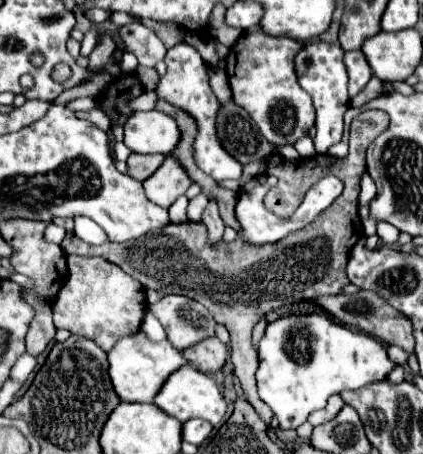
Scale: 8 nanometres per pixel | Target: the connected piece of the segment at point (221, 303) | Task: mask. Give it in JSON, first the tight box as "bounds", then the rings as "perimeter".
{"bounds":[63,111,389,425],"perimeter":[[[363,111],[351,123],[351,151],[347,157],[337,159],[331,155],[313,155],[305,161],[297,161],[297,181],[309,191],[321,177],[335,175],[345,183],[343,193],[317,221],[307,225],[301,231],[287,235],[285,239],[271,245],[249,245],[237,237],[231,243],[219,241],[213,249],[207,241],[207,227],[203,223],[167,223],[157,231],[149,231],[141,239],[127,243],[103,243],[93,247],[79,237],[71,235],[63,241],[63,251],[67,255],[85,255],[85,257],[105,257],[111,263],[119,265],[127,275],[137,279],[145,289],[157,289],[161,293],[177,293],[199,301],[217,323],[225,325],[231,335],[231,361],[235,375],[241,383],[241,389],[247,401],[255,407],[259,417],[269,425],[273,411],[261,401],[257,393],[255,371],[259,367],[257,349],[251,341],[251,329],[263,315],[271,311],[285,309],[287,305],[323,297],[323,295],[341,295],[343,287],[349,285],[347,279],[347,261],[353,245],[363,237],[361,219],[357,213],[359,181],[367,171],[365,151],[375,137],[385,131],[389,117],[385,111]]]}

